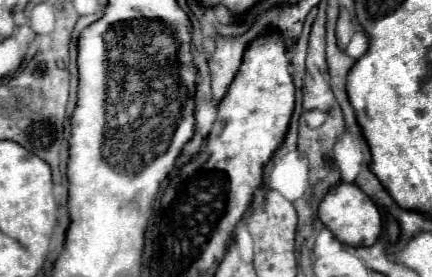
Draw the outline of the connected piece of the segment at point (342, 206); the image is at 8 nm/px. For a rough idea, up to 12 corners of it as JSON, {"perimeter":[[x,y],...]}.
{"perimeter":[[356,185],[326,193],[318,217],[340,243],[370,247],[382,231]]}

